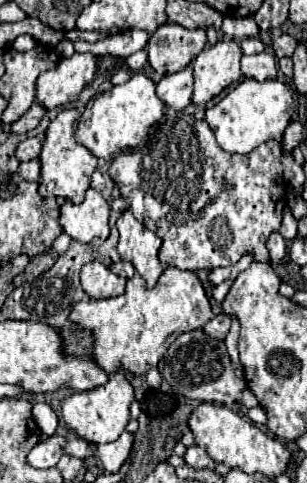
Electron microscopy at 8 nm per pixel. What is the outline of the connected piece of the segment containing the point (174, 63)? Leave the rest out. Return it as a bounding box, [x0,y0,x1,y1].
[148,23,206,73]

